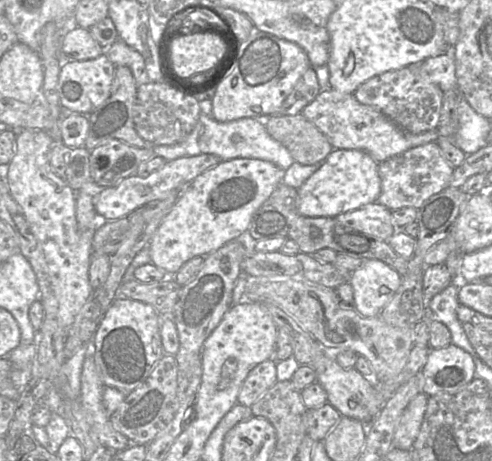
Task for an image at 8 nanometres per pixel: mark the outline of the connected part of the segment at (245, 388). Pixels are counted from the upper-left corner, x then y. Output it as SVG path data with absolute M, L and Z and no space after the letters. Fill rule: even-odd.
M269 359L248 373L238 395L238 404L251 407L277 382L276 364L275 360Z

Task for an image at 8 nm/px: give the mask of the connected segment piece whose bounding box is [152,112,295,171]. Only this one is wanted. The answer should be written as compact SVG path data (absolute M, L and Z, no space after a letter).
M202 112L194 129L183 141L173 145L153 145L152 149L155 155L166 161L207 153L216 155L222 160L261 159L272 162L285 171L295 162L289 150L271 137L263 120L245 117L229 122L218 122L212 116L207 116Z

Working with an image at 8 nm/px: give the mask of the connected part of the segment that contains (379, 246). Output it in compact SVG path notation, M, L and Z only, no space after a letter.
M281 182L269 198L254 213L248 232L255 240L283 237L294 240L302 253L313 255L316 251L330 248L339 254L360 259L377 259L394 268L401 276L407 271L408 260L398 255L387 241L343 226L335 217L306 217L297 210L297 189Z

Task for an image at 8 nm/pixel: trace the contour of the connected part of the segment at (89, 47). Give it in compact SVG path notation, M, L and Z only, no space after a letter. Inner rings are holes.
M76 27L63 38L61 50L65 58L77 61L94 59L105 52L88 28Z

